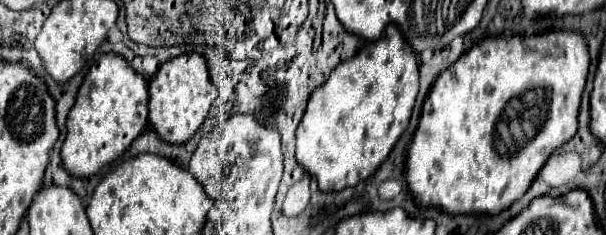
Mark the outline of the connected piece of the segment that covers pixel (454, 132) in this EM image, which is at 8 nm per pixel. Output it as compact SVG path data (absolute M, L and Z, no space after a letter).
M547 31L535 35L513 35L513 37L489 37L481 41L477 47L465 51L453 65L449 65L439 79L433 83L429 91L429 123L427 127L421 129L421 133L415 133L413 141L409 143L407 151L407 183L417 199L419 205L435 205L445 209L447 213L459 215L459 213L499 213L513 205L517 199L525 195L533 179L537 177L539 169L545 165L549 155L559 149L563 143L567 143L575 131L577 131L577 113L579 113L579 103L581 103L581 93L585 89L587 81L587 71L589 71L589 51L585 37L579 31Z

